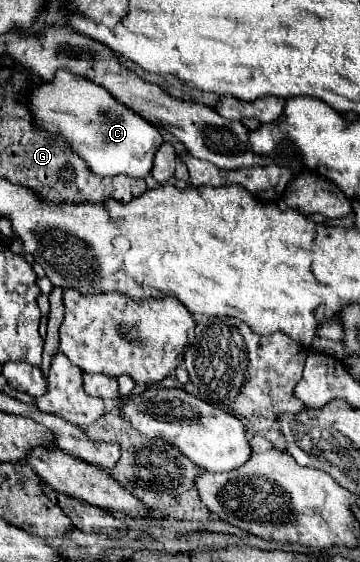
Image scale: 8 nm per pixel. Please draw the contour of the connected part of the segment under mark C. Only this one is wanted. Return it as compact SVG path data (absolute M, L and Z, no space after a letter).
M58 70L54 82L44 82L42 86L38 86L38 90L30 90L30 110L34 114L34 122L42 124L44 130L50 130L50 134L62 134L98 176L126 174L132 178L146 178L152 170L154 154L162 144L162 134L154 126L146 124L144 118L138 118L138 114L126 110L126 106L122 106L108 90L96 86L88 78L74 76L66 70Z

